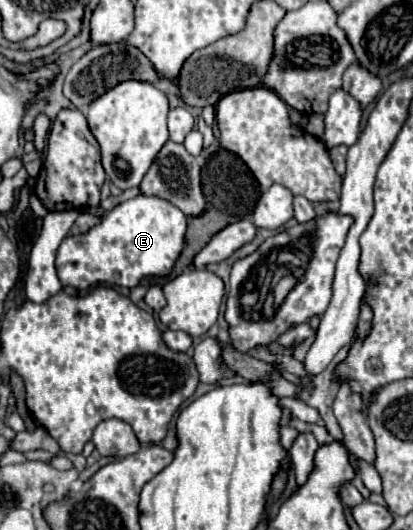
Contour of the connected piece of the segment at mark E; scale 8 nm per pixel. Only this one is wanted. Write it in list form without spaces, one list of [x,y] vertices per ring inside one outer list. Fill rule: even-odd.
[[[136,195],[134,199],[122,201],[116,205],[100,225],[92,227],[84,235],[66,237],[60,243],[58,255],[56,255],[56,271],[62,287],[74,287],[74,289],[90,289],[94,285],[106,283],[106,285],[118,285],[118,287],[136,287],[144,277],[148,275],[166,275],[174,267],[174,261],[178,259],[182,247],[184,247],[184,233],[186,233],[186,215],[178,211],[172,203],[166,203],[166,199],[158,199],[154,195]]]

